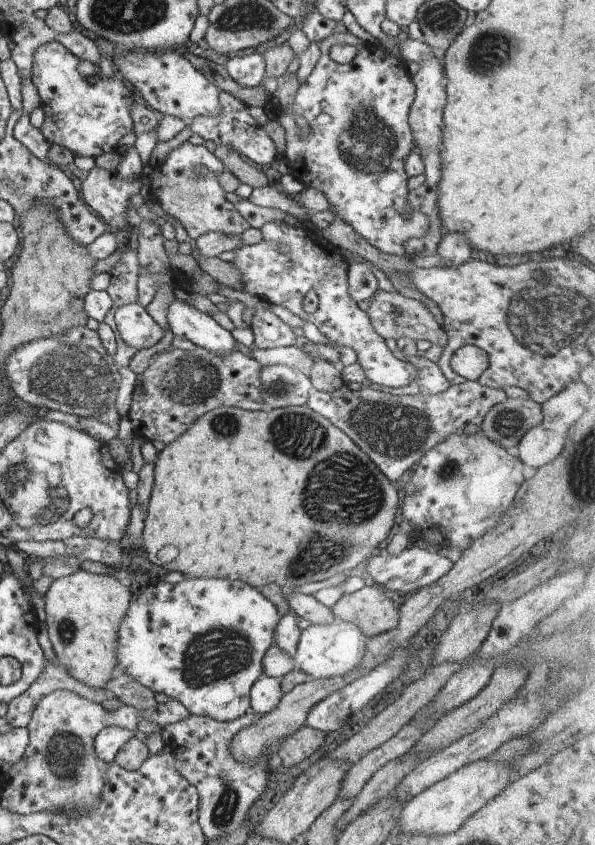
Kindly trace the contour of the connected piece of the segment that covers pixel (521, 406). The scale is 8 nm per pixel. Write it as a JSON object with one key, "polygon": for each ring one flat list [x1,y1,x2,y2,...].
{"polygon":[[508,397,505,402,495,404,488,414,483,418,481,424,481,430,484,434,495,443,500,444,506,450,510,448,516,448,516,445,520,442,522,436,526,434,532,427,540,425,543,419,543,410,541,404,538,404,535,400,522,398,515,399]]}

